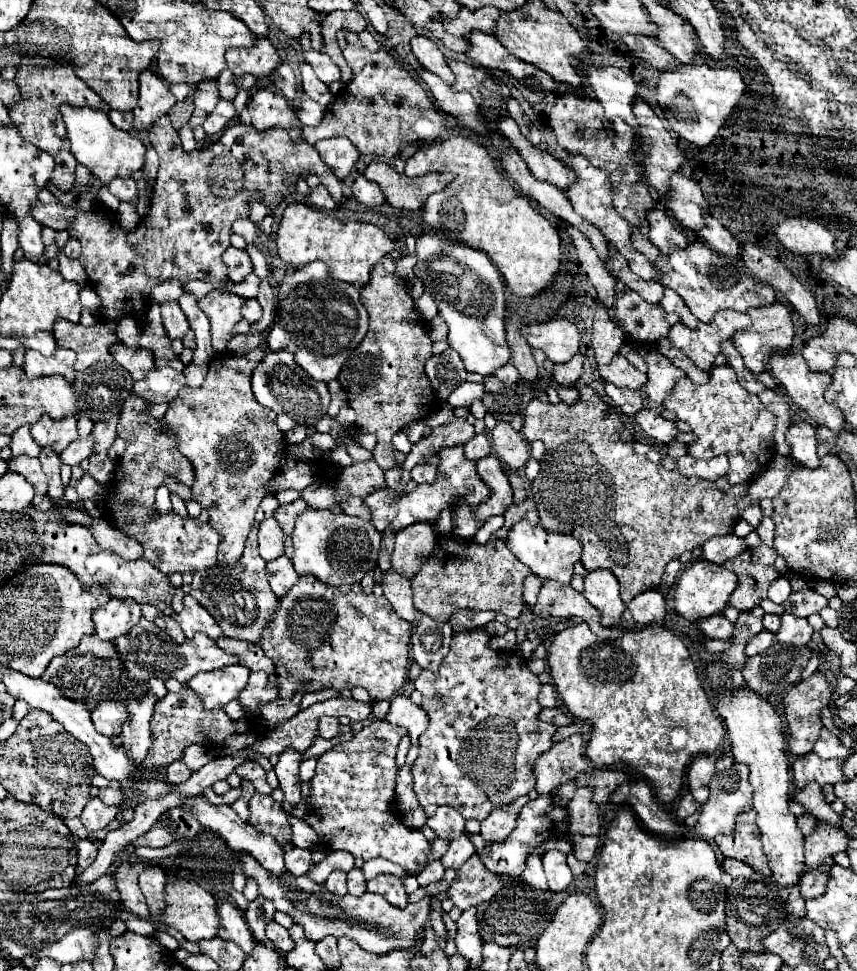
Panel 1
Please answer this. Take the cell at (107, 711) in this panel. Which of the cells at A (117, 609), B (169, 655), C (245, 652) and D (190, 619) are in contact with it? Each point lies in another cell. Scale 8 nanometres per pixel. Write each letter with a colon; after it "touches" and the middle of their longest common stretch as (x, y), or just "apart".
A: apart
B: apart
C: apart
D: apart

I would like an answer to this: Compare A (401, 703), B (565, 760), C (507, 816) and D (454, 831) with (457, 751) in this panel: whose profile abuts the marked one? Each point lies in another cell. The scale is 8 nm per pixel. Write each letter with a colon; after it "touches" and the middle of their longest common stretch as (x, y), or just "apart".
A: touches (422, 732)
B: touches (534, 762)
C: touches (503, 805)
D: touches (454, 809)

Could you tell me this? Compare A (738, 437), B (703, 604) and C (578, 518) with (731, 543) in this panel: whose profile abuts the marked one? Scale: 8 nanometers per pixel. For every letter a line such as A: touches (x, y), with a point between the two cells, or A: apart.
A: apart
B: touches (712, 561)
C: touches (714, 536)

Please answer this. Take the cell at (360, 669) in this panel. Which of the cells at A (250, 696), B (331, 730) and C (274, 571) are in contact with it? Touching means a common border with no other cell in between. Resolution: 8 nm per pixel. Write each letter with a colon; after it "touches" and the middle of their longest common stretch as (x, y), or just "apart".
A: touches (273, 684)
B: apart
C: touches (290, 588)

